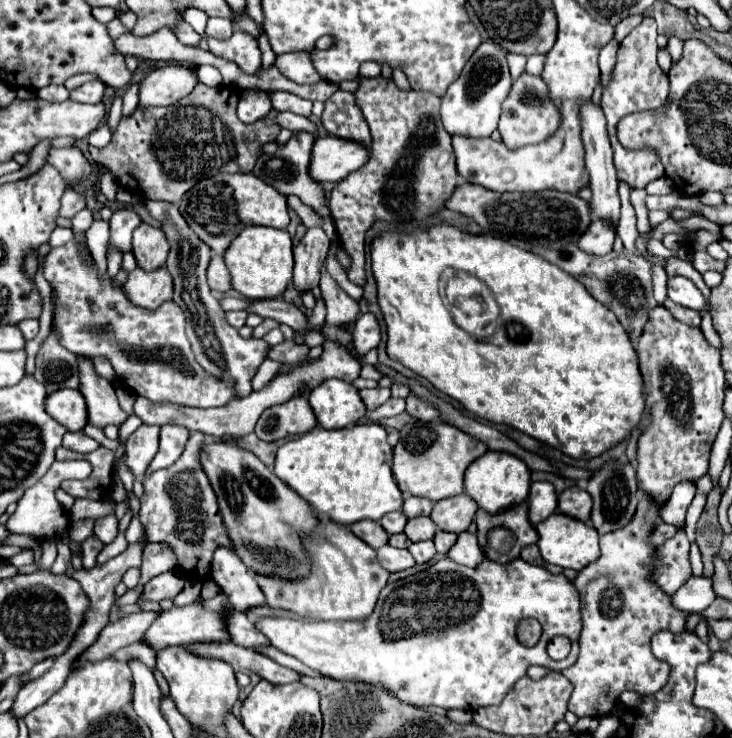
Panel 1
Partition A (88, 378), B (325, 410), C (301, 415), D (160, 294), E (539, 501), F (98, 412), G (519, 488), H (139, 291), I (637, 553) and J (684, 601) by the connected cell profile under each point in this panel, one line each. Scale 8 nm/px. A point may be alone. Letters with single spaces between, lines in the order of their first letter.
A F
B
C
D H
E
G
I
J

